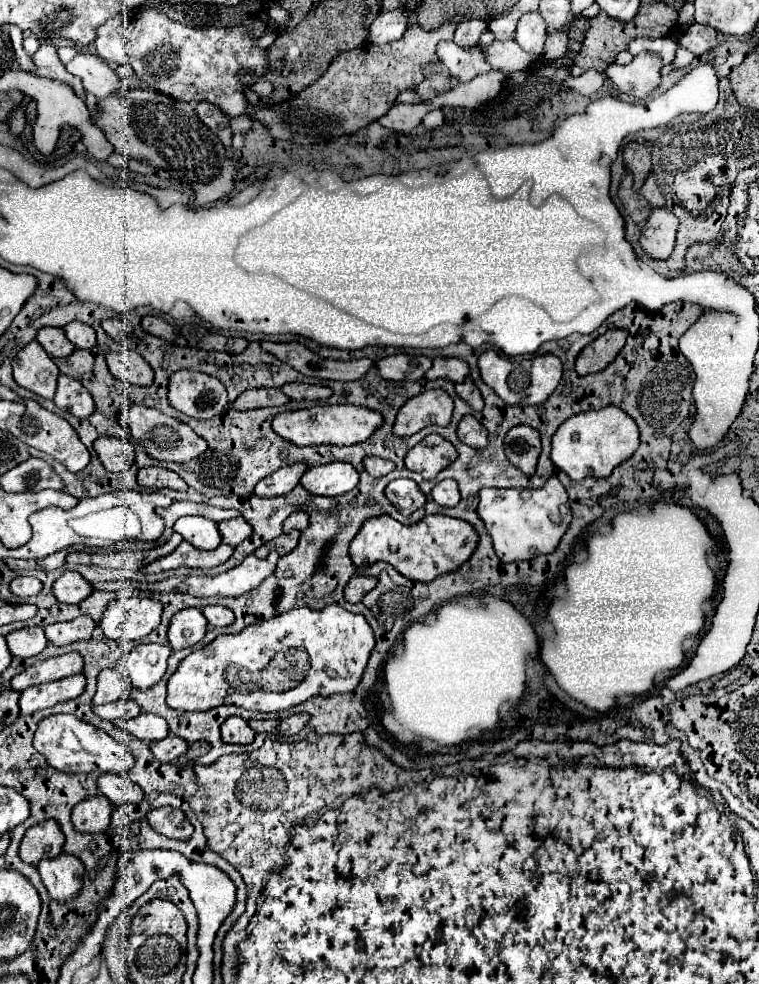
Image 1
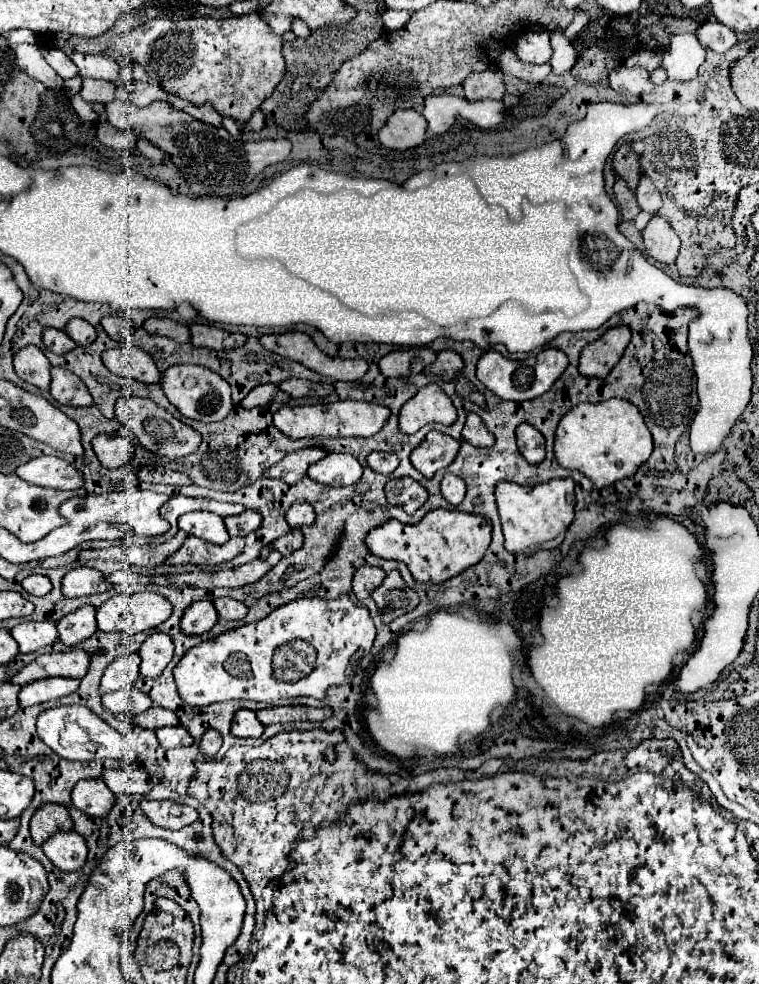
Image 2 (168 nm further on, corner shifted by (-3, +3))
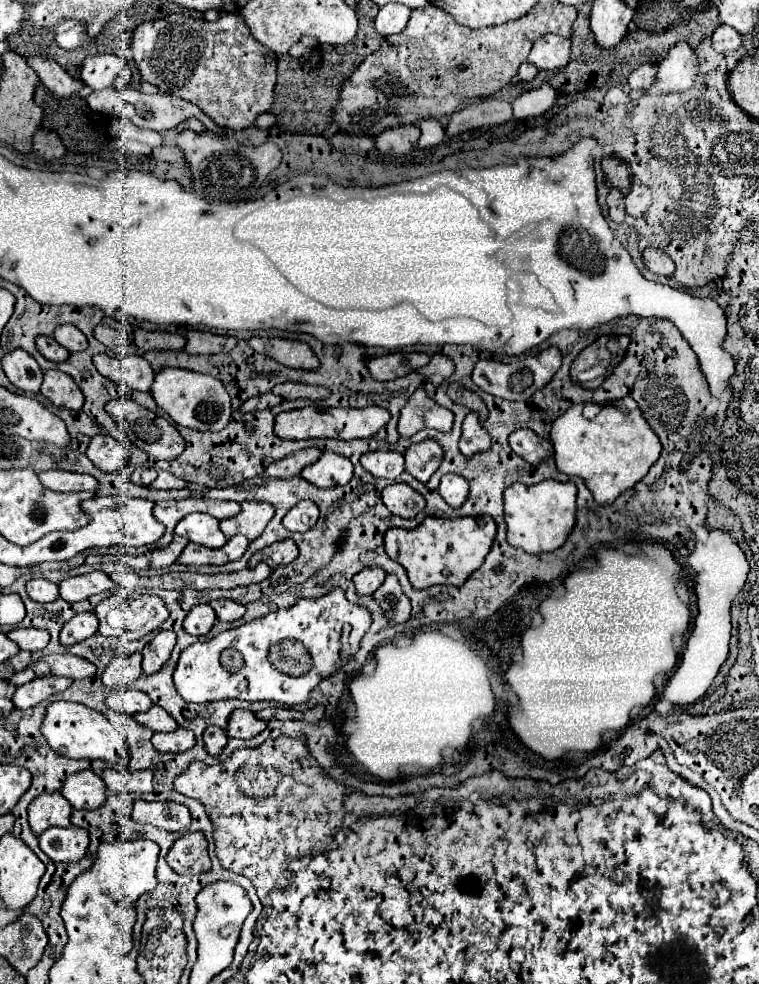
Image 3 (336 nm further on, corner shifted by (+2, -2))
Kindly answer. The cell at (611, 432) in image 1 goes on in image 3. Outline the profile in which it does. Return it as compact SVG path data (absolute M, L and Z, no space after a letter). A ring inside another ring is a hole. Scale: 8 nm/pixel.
M622 397L616 399L616 403L604 405L594 419L582 415L582 405L570 407L554 421L550 439L558 469L566 475L582 477L598 505L612 503L622 491L632 489L656 463L662 451L658 435L642 417L642 411L632 397Z

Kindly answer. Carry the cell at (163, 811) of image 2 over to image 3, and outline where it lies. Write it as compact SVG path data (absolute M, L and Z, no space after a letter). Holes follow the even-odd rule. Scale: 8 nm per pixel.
M142 801L134 803L132 819L138 823L150 823L162 827L166 831L184 831L190 825L190 811L188 807L174 803L174 801Z

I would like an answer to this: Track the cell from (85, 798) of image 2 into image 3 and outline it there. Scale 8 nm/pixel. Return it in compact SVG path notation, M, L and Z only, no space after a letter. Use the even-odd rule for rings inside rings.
M84 769L64 781L62 795L74 809L98 809L106 801L106 787L92 769Z

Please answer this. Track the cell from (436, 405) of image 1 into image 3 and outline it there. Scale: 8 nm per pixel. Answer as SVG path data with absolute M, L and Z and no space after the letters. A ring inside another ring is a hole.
M418 389L410 395L408 403L404 405L398 421L398 433L402 437L412 437L424 427L432 427L438 431L450 431L452 429L454 415L452 411L436 405L424 389Z

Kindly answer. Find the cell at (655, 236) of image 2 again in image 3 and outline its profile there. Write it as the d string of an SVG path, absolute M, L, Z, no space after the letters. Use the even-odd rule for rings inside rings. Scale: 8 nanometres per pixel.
M650 247L644 251L644 265L654 275L672 277L672 273L674 273L674 261L662 249L656 249L656 247Z

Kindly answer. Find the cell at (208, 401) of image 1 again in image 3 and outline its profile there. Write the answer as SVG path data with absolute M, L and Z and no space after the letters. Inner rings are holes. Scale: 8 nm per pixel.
M166 367L156 375L156 381L150 391L154 395L156 405L182 427L196 429L196 431L220 431L230 421L230 415L232 415L230 395L224 389L222 381L214 379L212 375Z

